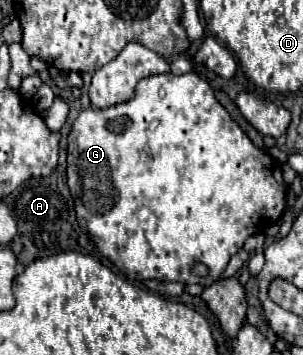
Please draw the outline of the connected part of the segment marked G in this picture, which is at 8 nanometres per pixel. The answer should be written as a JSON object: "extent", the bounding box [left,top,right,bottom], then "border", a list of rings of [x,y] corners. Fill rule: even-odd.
{"extent":[67,73,287,285],"border":[[[197,73],[187,75],[151,75],[137,83],[133,99],[105,107],[105,109],[85,109],[79,113],[79,117],[73,123],[73,129],[69,133],[69,145],[67,145],[67,185],[71,191],[71,197],[75,201],[75,213],[79,227],[91,237],[91,241],[97,245],[99,253],[105,255],[121,275],[133,281],[143,279],[159,279],[159,281],[179,281],[179,283],[199,283],[199,285],[211,285],[215,279],[223,273],[227,267],[231,255],[235,255],[239,249],[243,249],[243,243],[247,237],[255,233],[263,233],[267,227],[277,223],[285,209],[285,193],[287,185],[281,177],[281,167],[277,161],[269,159],[267,153],[257,149],[249,137],[239,129],[239,125],[229,117],[229,113],[223,109],[223,105],[215,99],[215,93],[211,85],[201,79]],[[203,263],[209,269],[209,277],[197,277],[193,275],[193,265]]]}

